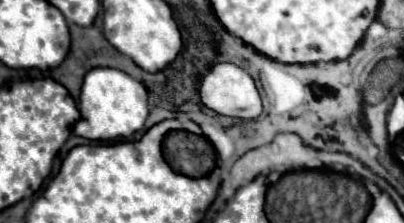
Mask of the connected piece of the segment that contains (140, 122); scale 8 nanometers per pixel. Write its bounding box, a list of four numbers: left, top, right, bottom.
[74,67,149,141]

